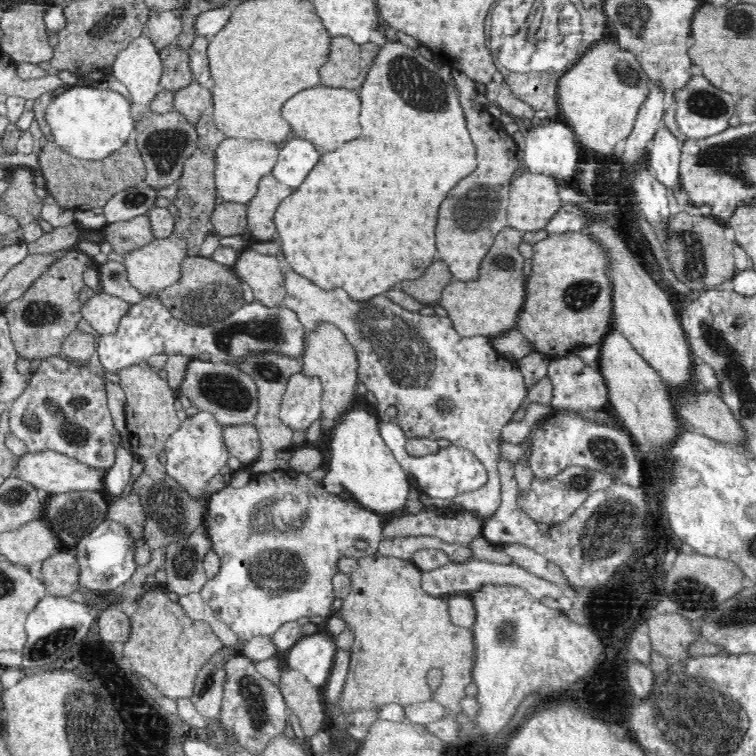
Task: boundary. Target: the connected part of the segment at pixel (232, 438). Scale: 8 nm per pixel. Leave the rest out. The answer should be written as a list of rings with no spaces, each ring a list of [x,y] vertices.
[[[222,425],[221,433],[229,454],[238,458],[241,463],[248,464],[260,457],[259,434],[254,425]]]

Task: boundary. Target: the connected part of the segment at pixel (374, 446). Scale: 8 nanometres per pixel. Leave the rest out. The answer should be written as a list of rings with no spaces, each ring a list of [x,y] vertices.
[[[356,402],[338,418],[338,424],[330,432],[328,452],[332,458],[328,458],[323,485],[331,493],[348,488],[352,498],[384,519],[406,512],[403,509],[412,479],[378,432],[378,416],[362,402]]]

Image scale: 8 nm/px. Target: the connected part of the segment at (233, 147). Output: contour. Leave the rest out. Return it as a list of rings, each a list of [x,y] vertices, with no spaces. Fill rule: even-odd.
[[[226,138],[218,144],[214,152],[214,181],[216,192],[222,196],[224,201],[238,202],[247,204],[249,199],[256,194],[257,183],[260,182],[262,175],[271,175],[272,168],[268,166],[268,158],[279,152],[280,147],[277,144],[264,142],[262,139],[246,140],[236,138]]]

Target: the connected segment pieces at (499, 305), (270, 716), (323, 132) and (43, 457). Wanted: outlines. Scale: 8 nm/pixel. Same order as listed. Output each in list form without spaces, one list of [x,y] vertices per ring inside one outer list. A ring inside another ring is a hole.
[[[506,225],[496,234],[494,246],[486,254],[486,257],[481,260],[480,266],[477,268],[476,279],[461,280],[452,278],[445,284],[438,299],[439,305],[446,310],[449,320],[452,321],[458,334],[465,336],[490,335],[491,338],[494,338],[515,328],[517,312],[521,310],[525,297],[525,276],[523,270],[526,268],[526,259],[521,256],[517,248],[523,242],[523,235],[522,231]]]
[[[251,656],[228,657],[223,664],[226,670],[224,700],[220,706],[220,726],[225,732],[232,732],[233,738],[251,753],[262,754],[272,738],[280,736],[288,723],[287,704],[280,690],[255,667]]]
[[[320,84],[291,95],[282,104],[280,113],[284,121],[287,121],[292,127],[292,134],[296,132],[300,138],[310,140],[310,143],[316,146],[318,152],[322,152],[322,150],[328,152],[338,142],[344,142],[345,139],[354,139],[358,132],[362,132],[362,128],[358,126],[358,120],[355,118],[356,114],[354,114],[360,108],[360,98],[357,98],[355,91]]]
[[[44,449],[43,451],[28,451],[15,462],[15,474],[20,479],[30,483],[43,498],[50,495],[67,493],[68,491],[94,491],[105,494],[105,470],[78,462],[72,457],[66,456],[54,449]]]

